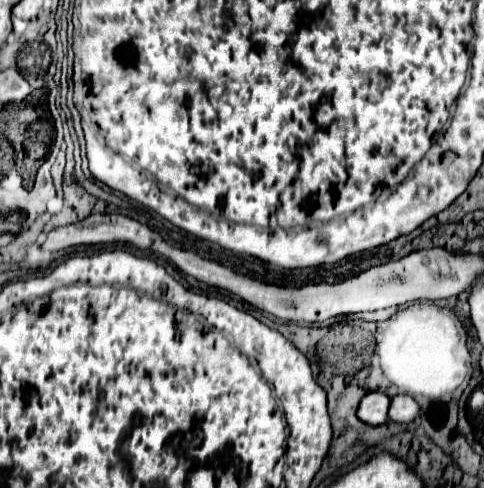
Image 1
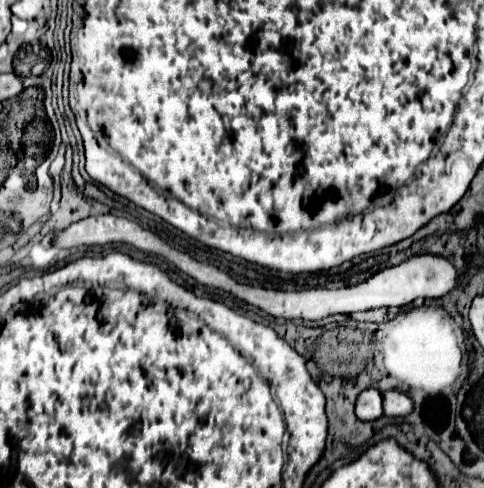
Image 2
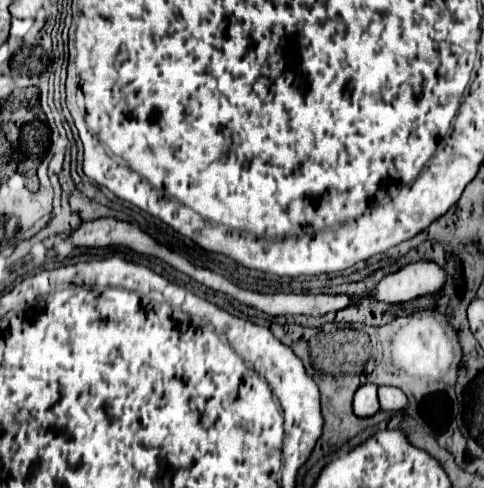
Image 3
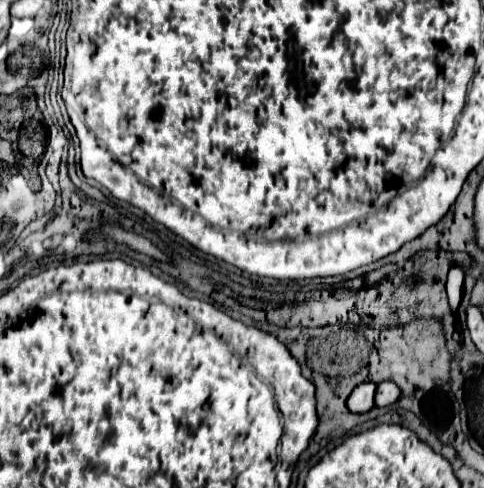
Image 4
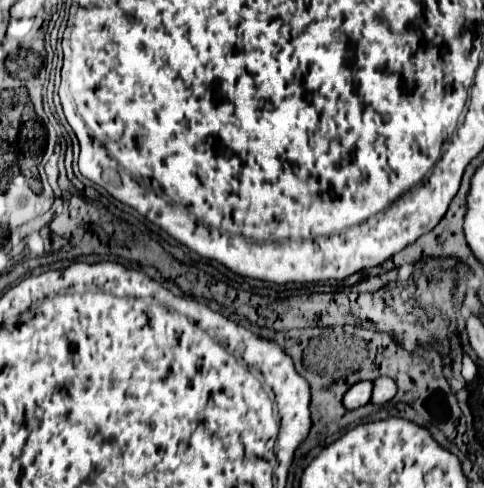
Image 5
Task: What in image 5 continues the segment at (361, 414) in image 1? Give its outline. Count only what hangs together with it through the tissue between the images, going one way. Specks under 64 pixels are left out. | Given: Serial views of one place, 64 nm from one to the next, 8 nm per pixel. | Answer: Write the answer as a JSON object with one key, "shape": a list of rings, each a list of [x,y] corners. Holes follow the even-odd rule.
{"shape":[[[364,380],[364,382],[356,382],[352,384],[346,394],[344,394],[344,406],[348,410],[354,410],[354,408],[360,408],[364,404],[370,402],[370,396],[372,396],[372,382]]]}

